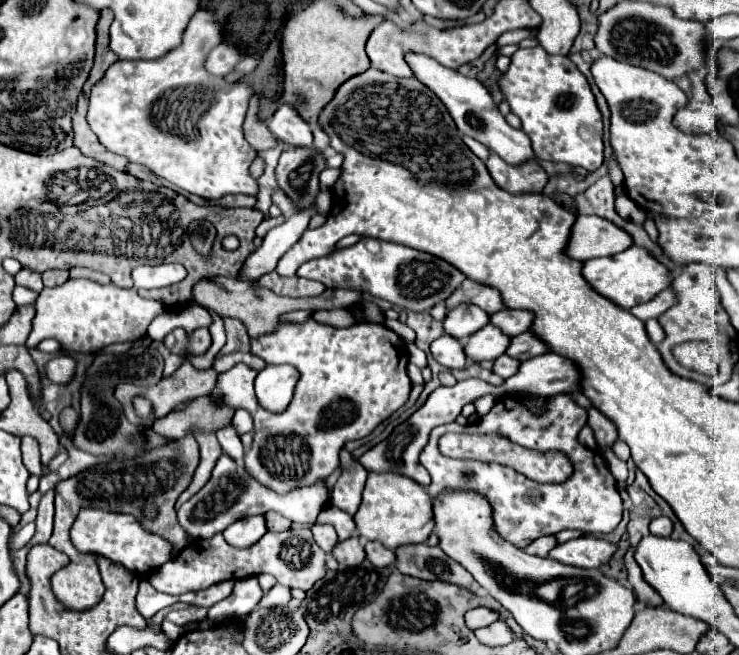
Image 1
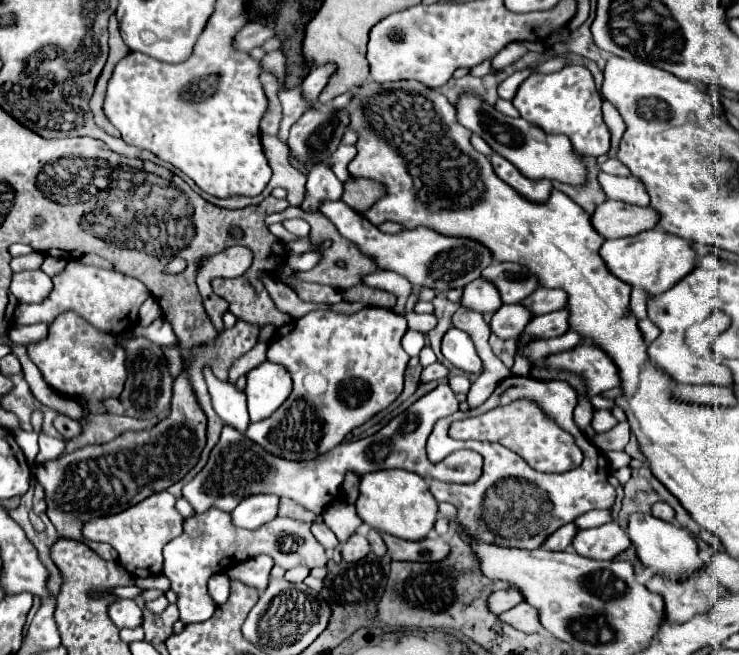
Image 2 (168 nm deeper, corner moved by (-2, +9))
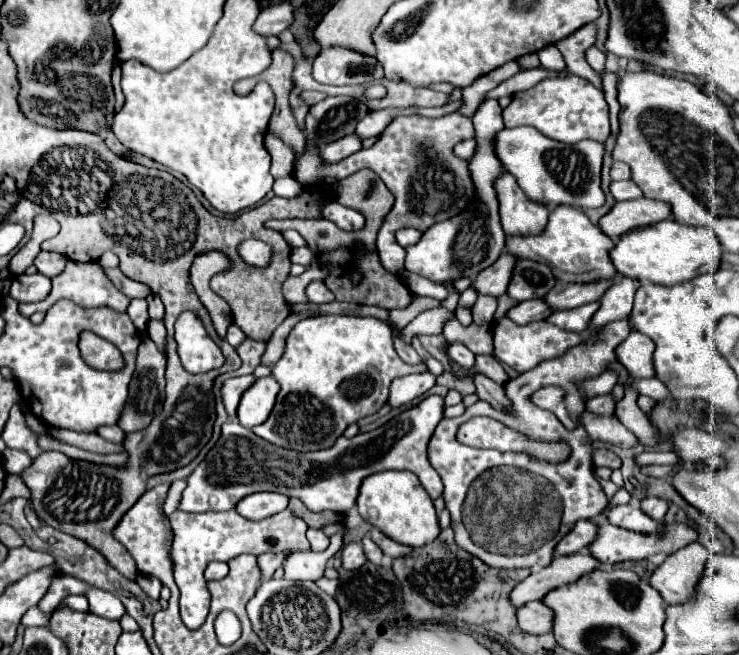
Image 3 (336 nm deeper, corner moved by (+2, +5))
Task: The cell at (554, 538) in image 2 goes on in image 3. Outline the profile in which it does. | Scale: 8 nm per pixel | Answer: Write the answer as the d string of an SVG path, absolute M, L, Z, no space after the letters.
M579 520L573 526L573 530L567 536L563 536L563 540L555 546L553 558L577 554L579 550L583 550L585 546L589 546L593 542L595 534L597 534L597 526L591 520Z

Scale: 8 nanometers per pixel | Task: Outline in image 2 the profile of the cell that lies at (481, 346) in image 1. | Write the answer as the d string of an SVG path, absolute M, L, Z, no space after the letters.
M503 304L491 318L491 332L503 340L517 338L531 318L531 310L527 310L523 304Z

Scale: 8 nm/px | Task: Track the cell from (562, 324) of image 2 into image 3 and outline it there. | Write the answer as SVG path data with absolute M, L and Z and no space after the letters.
M591 302L587 306L581 308L573 308L573 310L563 310L563 312L553 312L547 322L561 328L561 330L569 330L569 332L583 332L591 320L591 316L595 314L595 310L599 308L599 302Z

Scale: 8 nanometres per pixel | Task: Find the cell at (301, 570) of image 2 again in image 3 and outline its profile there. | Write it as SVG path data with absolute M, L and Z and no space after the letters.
M345 532L333 534L331 544L329 544L329 548L325 552L319 552L319 554L315 554L315 552L291 554L283 564L285 578L287 580L317 580L317 578L321 578L327 562L343 546L343 536L345 536Z

